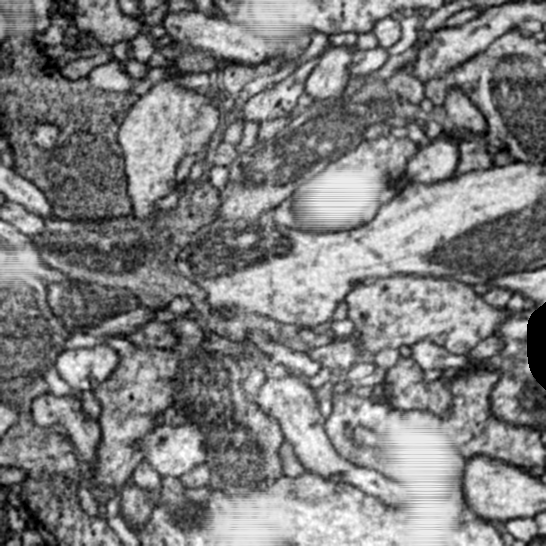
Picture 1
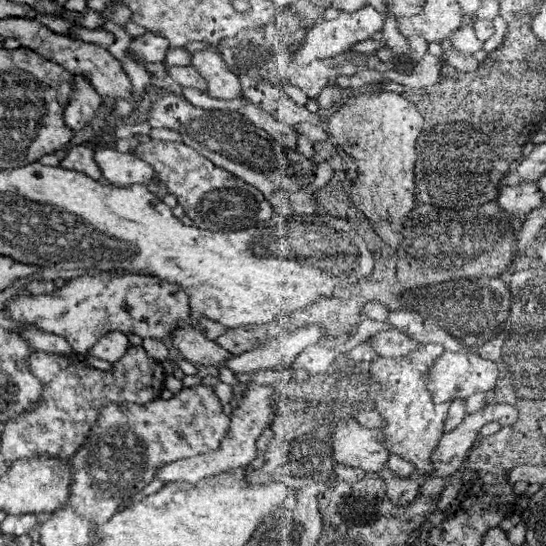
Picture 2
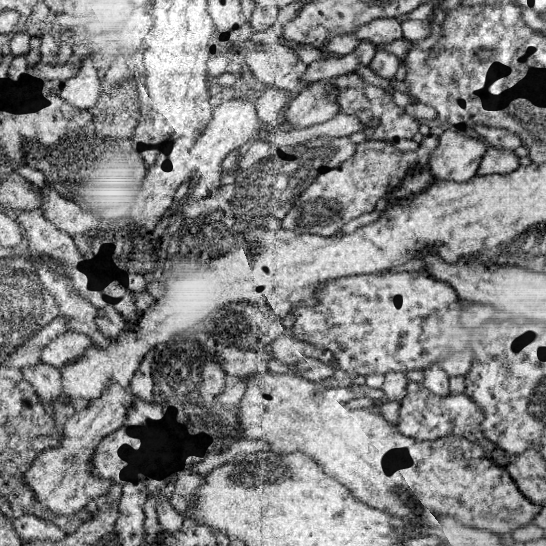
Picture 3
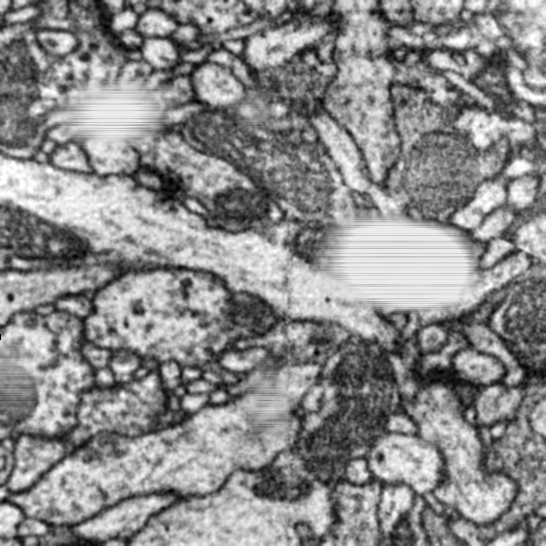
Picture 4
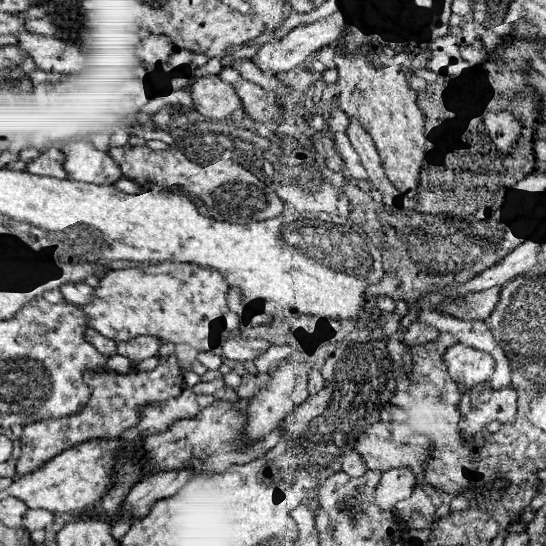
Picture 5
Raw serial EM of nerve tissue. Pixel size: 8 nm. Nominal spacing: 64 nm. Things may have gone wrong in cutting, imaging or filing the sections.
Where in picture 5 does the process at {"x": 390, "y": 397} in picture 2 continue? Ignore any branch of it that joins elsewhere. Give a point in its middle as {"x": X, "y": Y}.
{"x": 430, "y": 396}

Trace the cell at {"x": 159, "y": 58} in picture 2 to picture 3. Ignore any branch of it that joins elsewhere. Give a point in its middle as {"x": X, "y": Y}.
{"x": 379, "y": 32}

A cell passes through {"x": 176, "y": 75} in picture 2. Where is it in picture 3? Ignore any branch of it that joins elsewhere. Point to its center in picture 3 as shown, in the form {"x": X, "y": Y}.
{"x": 385, "y": 64}

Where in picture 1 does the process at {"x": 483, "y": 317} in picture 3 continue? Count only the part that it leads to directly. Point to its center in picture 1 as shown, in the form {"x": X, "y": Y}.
{"x": 497, "y": 298}

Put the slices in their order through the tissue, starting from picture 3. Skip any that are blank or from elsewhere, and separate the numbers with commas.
3, 4, 5, 1, 2

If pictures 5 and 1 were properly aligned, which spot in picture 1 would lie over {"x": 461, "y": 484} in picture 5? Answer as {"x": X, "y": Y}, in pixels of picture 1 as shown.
{"x": 89, "y": 486}

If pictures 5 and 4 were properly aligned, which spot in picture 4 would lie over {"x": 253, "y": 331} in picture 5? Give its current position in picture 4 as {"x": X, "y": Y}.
{"x": 244, "y": 339}

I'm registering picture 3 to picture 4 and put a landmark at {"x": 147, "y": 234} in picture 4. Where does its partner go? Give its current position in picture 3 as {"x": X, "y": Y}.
{"x": 416, "y": 241}

